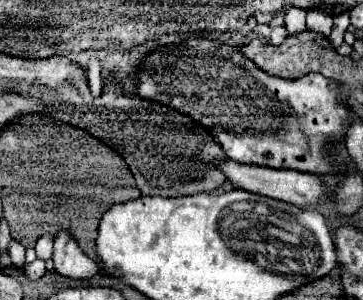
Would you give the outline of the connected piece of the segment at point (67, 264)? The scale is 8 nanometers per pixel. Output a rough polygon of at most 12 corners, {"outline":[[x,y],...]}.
{"outline":[[70,231],[54,237],[54,271],[72,279],[98,273]]}

